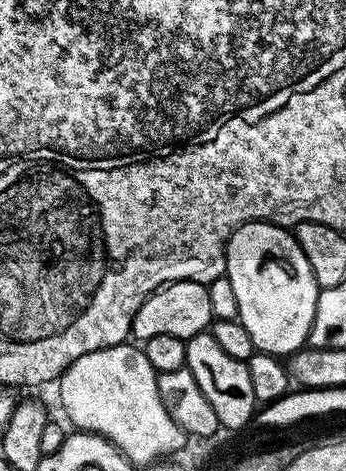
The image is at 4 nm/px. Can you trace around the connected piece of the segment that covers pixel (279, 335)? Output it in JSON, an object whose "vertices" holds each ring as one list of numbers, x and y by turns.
{"vertices":[[262,220,241,224,235,232,230,233,226,242,225,276,232,282,232,291,236,293,237,320,244,330,248,330,257,351,289,358,309,341,320,289,316,278,312,278,312,266,308,266,308,258,304,258,304,250,300,250,293,231,281,224,265,224]]}

